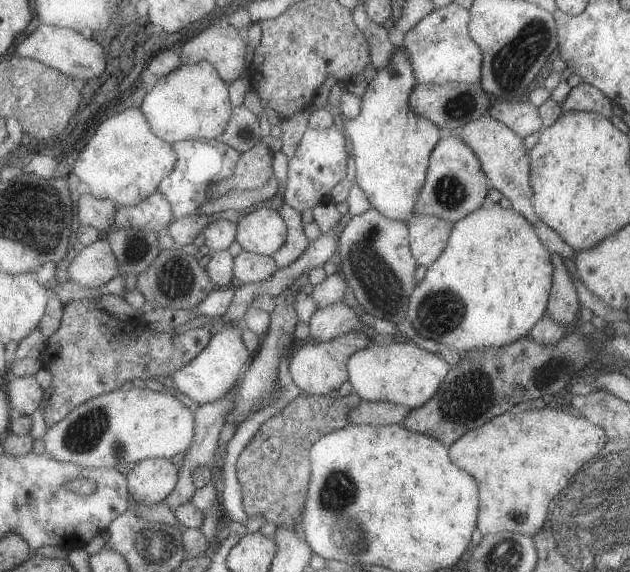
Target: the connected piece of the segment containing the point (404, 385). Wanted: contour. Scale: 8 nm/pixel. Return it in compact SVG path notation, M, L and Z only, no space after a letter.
M393 342L376 345L357 352L350 361L350 390L370 402L391 402L414 410L436 395L452 371L442 353L427 351L415 342Z

